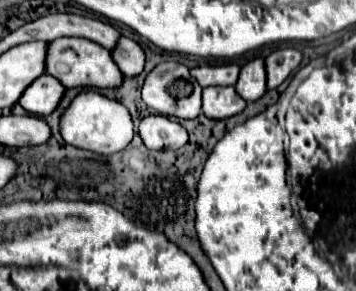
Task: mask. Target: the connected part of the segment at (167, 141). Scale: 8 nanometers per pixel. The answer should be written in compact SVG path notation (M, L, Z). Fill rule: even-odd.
M150 114L140 122L140 136L150 150L178 150L188 142L186 128L162 114Z

